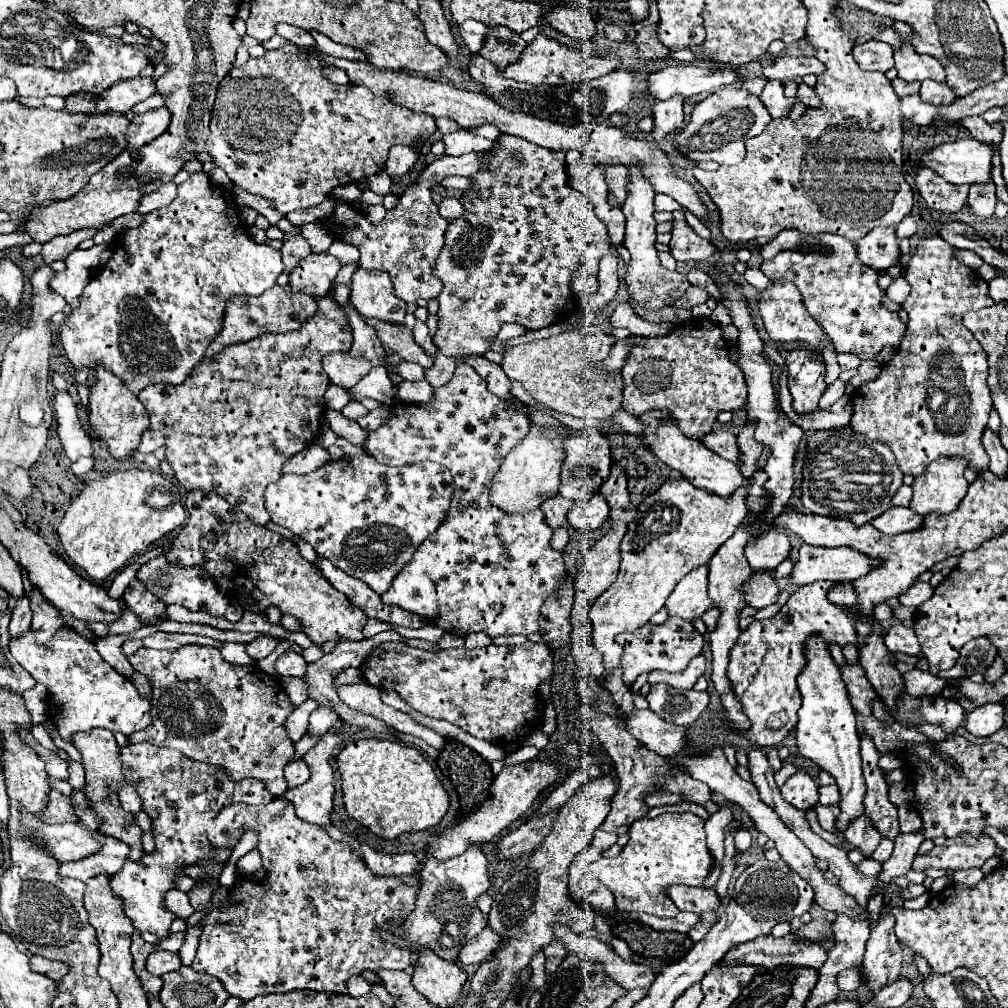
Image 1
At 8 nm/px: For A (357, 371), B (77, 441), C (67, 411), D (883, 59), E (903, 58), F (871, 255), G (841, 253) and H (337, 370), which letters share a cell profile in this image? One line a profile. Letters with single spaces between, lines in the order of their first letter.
A H
B C
D
E
F
G

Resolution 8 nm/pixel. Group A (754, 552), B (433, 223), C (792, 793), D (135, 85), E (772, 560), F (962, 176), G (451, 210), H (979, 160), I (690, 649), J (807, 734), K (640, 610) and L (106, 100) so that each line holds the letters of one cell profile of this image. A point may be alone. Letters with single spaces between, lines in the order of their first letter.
A E
B
C
D L
F H
G
I
J
K

